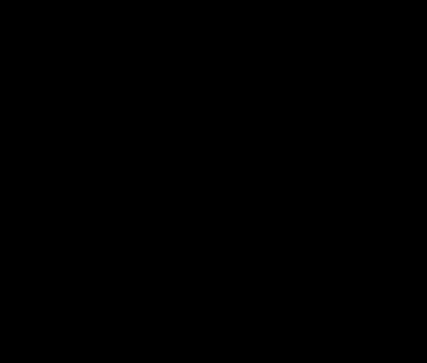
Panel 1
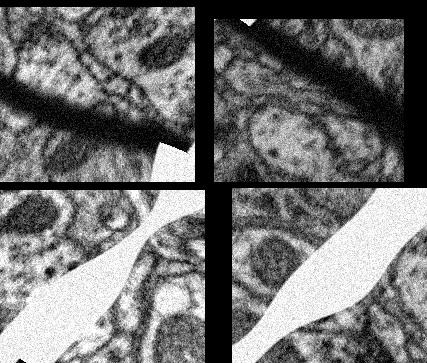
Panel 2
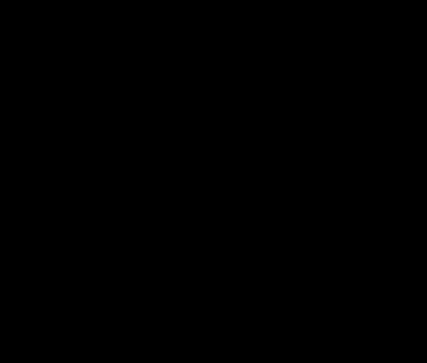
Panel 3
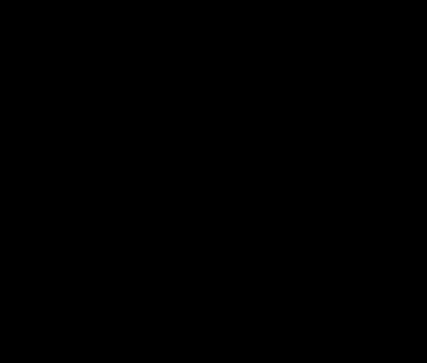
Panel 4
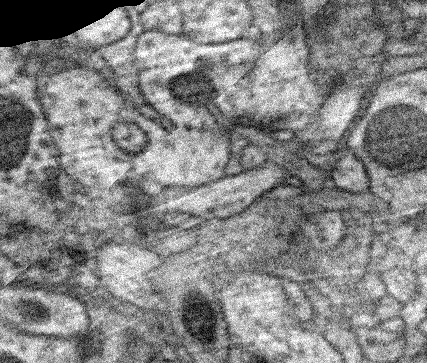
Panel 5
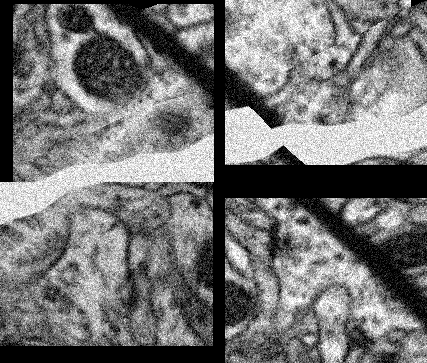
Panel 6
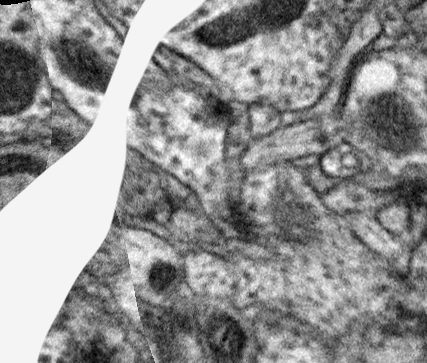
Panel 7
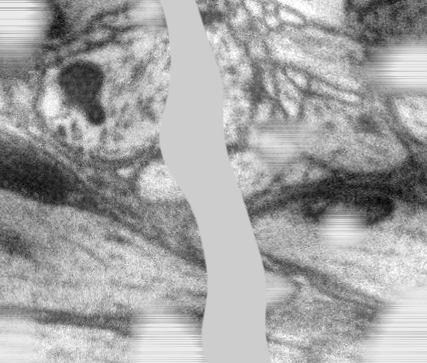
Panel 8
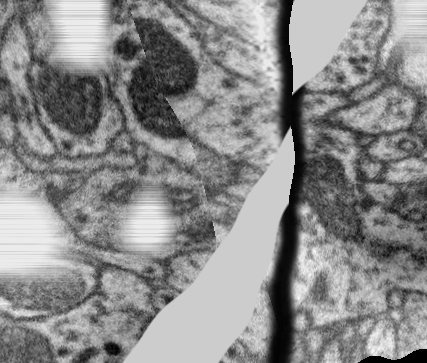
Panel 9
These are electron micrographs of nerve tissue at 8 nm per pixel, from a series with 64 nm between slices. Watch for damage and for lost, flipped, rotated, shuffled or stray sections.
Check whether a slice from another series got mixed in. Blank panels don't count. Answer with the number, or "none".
8

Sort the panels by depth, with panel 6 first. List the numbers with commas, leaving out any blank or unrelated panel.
6, 9, 7, 2, 5

